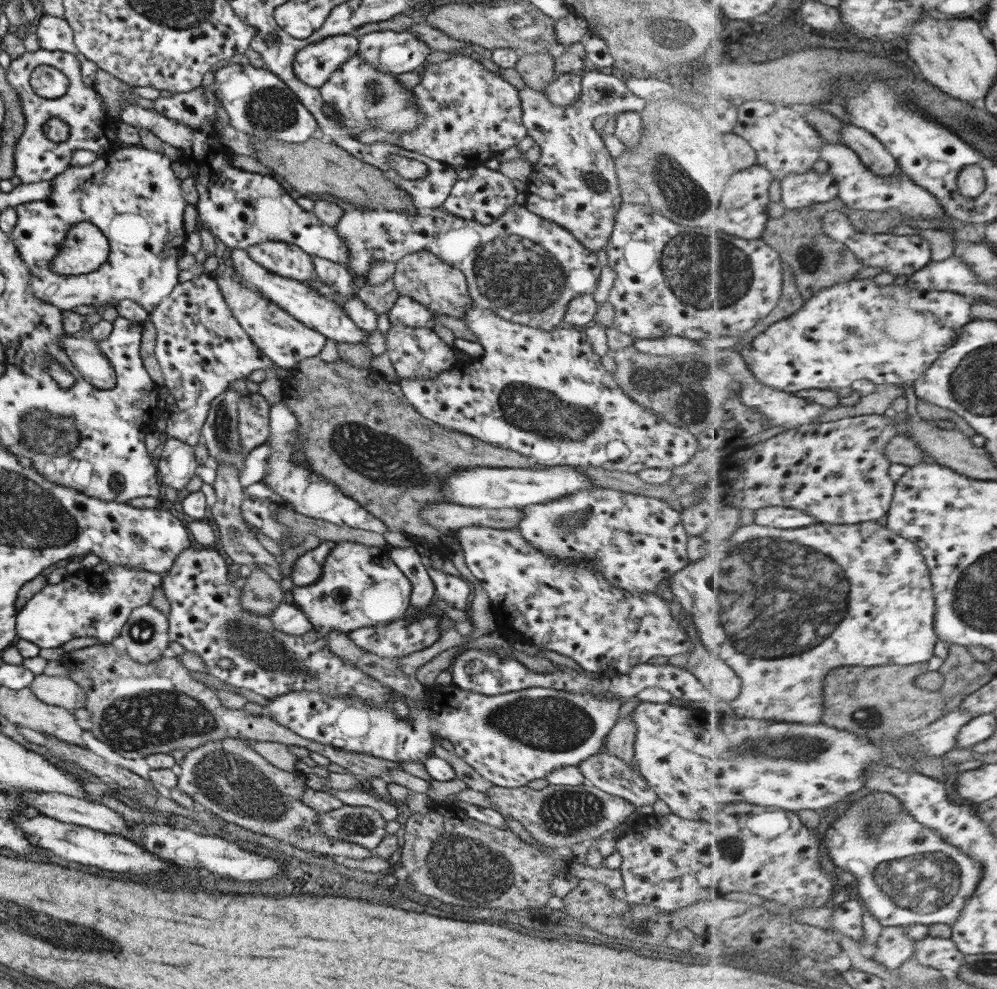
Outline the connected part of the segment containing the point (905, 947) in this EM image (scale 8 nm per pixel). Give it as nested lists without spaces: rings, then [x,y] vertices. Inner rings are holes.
[[[885,927],[873,960],[897,972],[915,956],[916,938],[912,938],[902,927]]]

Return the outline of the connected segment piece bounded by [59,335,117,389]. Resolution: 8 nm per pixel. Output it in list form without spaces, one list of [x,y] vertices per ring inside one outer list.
[[[65,335],[59,340],[59,345],[67,352],[75,370],[90,384],[99,389],[116,386],[116,371],[95,339]]]

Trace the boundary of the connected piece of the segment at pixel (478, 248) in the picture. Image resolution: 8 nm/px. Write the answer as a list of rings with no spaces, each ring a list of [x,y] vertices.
[[[519,203],[510,205],[510,208],[492,224],[480,224],[475,220],[464,220],[463,218],[458,218],[457,216],[450,214],[447,210],[421,211],[417,212],[417,214],[409,216],[409,214],[402,214],[401,212],[378,212],[372,210],[360,211],[358,209],[354,209],[351,212],[349,211],[343,214],[342,218],[335,226],[335,231],[340,238],[343,238],[343,242],[345,242],[347,254],[349,254],[349,263],[347,264],[347,268],[355,276],[364,276],[364,278],[367,278],[368,272],[370,272],[370,265],[375,260],[388,260],[388,262],[396,262],[410,253],[430,251],[432,254],[438,256],[438,258],[441,258],[444,262],[447,262],[450,266],[463,271],[466,275],[468,290],[470,296],[473,298],[474,305],[477,305],[482,309],[490,309],[497,315],[504,317],[504,320],[508,320],[509,322],[530,326],[531,328],[538,328],[544,331],[552,331],[554,328],[558,328],[563,325],[564,315],[567,311],[567,304],[573,298],[583,294],[593,294],[596,288],[598,288],[598,278],[602,267],[598,261],[598,257],[596,257],[596,253],[589,251],[577,238],[574,238],[574,235],[570,231],[567,231],[566,228],[562,228],[559,224],[550,222],[549,220],[543,219],[541,216],[530,212],[525,205],[521,205]]]

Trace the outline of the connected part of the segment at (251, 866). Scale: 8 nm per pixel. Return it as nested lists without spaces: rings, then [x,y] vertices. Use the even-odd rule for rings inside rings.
[[[132,824],[126,837],[130,842],[139,844],[150,854],[155,854],[162,860],[170,860],[188,868],[206,868],[210,872],[220,872],[236,880],[266,880],[280,872],[280,866],[276,864],[276,860],[270,860],[268,856],[244,852],[238,844],[230,844],[216,836],[204,836],[197,834],[196,831],[176,828],[173,824]]]

